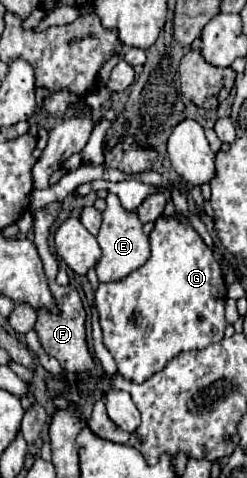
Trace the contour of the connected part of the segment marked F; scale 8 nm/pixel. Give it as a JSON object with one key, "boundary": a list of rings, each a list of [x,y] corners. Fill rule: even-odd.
{"boundary":[[[56,286],[56,290],[52,290],[52,292],[54,292],[54,306],[58,308],[58,314],[50,314],[50,310],[40,310],[34,330],[40,338],[44,352],[54,356],[64,370],[84,374],[94,368],[94,362],[92,362],[92,356],[86,346],[86,334],[84,334],[86,312],[84,312],[82,300],[74,286]],[[56,296],[62,296],[62,300]]]}

